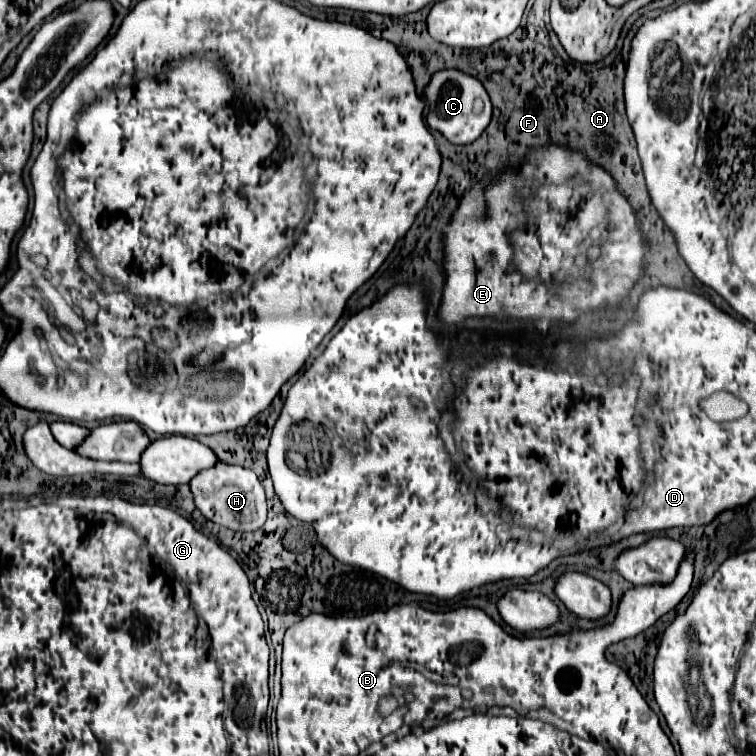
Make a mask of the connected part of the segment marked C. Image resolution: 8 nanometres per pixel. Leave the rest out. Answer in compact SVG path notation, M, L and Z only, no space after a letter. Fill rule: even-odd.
M444 68L444 70L434 72L422 92L422 98L428 104L426 124L432 130L438 130L452 144L472 144L484 132L492 116L492 104L480 80L456 68ZM476 102L482 102L482 112L474 112Z

